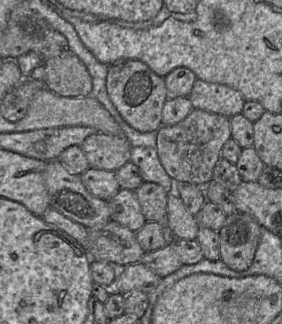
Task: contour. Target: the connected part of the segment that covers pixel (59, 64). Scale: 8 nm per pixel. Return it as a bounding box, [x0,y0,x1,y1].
[44,50,92,97]

